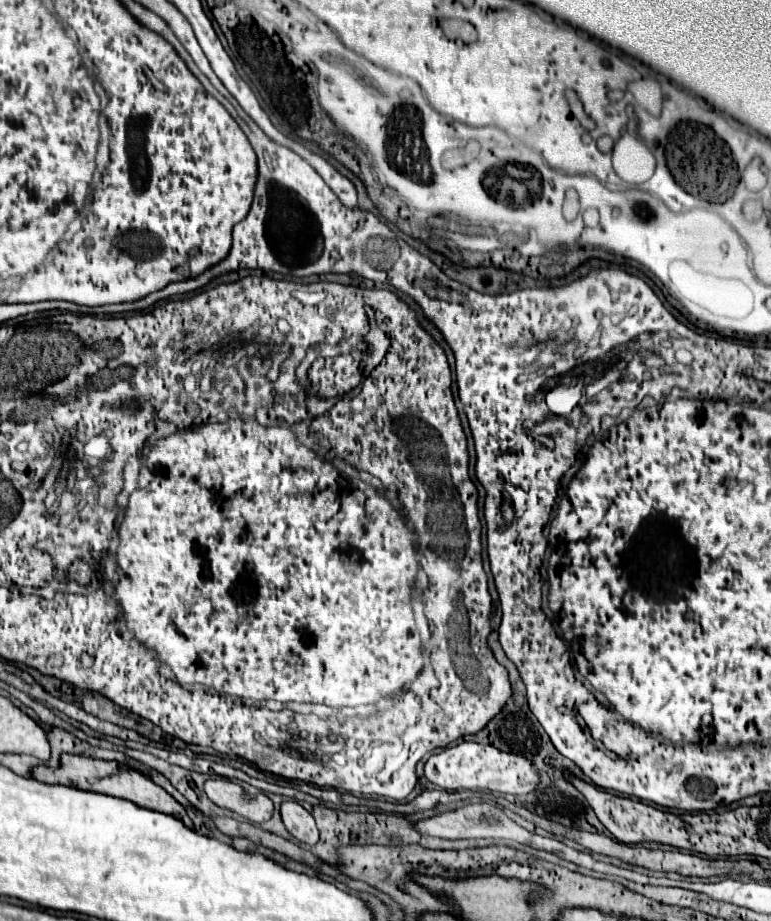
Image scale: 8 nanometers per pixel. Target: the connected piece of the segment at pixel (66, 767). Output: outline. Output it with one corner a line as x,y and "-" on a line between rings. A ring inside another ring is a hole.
63,755
61,765
57,769
41,765
41,767
33,769
33,777
37,781
49,783
49,785
65,785
65,787
75,787
75,789
81,789
81,791
93,791
93,793
103,793
103,795
127,799
127,801
131,801
139,807
173,815
179,821
183,821
189,829
193,829
193,821
189,819
185,807
181,803
177,803
163,787
155,785
147,775
143,775
143,773
139,773
139,771
127,767
127,765
115,763
115,761
101,761
101,759
79,757
79,755

